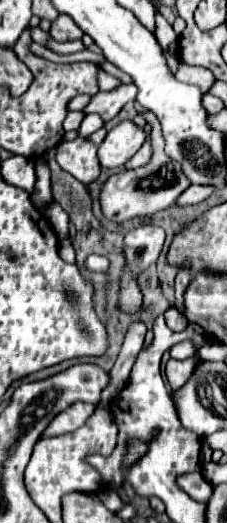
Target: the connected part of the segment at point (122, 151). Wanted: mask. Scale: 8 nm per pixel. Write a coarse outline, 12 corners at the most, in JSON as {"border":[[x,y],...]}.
{"border":[[133,121],[115,125],[99,145],[103,167],[121,169],[143,145]]}

